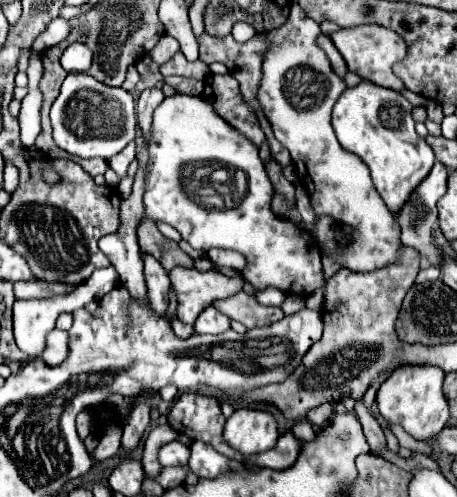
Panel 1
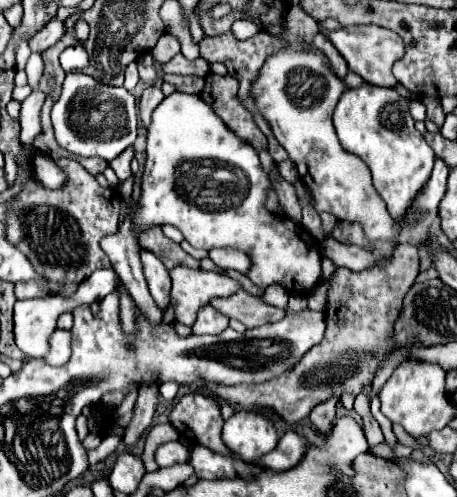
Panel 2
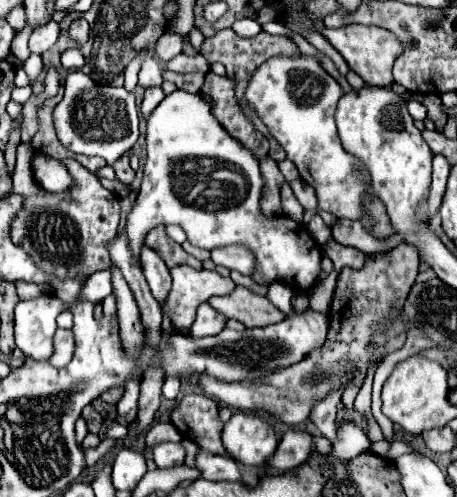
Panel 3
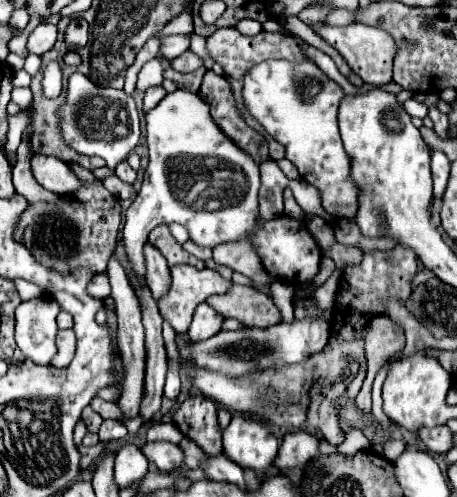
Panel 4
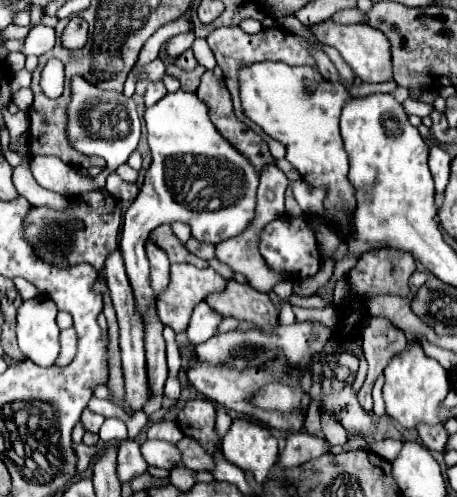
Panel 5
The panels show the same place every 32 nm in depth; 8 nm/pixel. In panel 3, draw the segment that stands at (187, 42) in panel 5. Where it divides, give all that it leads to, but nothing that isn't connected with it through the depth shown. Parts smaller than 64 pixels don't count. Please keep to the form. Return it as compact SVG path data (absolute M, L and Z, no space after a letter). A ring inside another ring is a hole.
M162 34L158 38L158 46L156 46L156 56L164 62L172 60L174 56L178 56L180 52L184 52L184 38L178 34Z

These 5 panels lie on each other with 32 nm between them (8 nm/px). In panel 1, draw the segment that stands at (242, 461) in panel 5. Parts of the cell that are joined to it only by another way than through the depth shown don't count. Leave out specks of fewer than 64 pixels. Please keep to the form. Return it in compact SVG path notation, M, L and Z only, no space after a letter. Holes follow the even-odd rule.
M240 408L226 420L224 440L246 458L268 452L278 440L276 420L268 412Z

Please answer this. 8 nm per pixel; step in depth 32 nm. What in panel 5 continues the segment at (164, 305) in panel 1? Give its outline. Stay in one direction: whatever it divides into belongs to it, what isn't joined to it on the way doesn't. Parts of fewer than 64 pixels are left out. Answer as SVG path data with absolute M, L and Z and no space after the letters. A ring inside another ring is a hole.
M154 240L146 242L146 256L150 260L150 282L152 282L150 286L154 288L154 292L158 296L168 284L170 260L168 260L168 254Z

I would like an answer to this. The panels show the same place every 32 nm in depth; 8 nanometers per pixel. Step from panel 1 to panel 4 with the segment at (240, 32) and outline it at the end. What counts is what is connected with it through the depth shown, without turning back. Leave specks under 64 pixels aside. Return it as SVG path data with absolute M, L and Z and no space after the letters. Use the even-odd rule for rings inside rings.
M246 18L246 20L240 20L240 22L236 24L236 28L240 28L240 32L246 34L246 36L254 36L254 34L258 34L258 32L262 30L262 24L260 24L258 20Z

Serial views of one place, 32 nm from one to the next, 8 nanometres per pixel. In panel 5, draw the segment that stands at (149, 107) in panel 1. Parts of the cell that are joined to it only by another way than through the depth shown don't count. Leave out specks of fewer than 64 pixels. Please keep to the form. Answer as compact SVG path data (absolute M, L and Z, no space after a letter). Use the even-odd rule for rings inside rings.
M150 82L150 84L146 86L146 94L144 94L144 102L146 102L146 106L156 104L164 94L166 94L166 88L164 88L162 82Z

